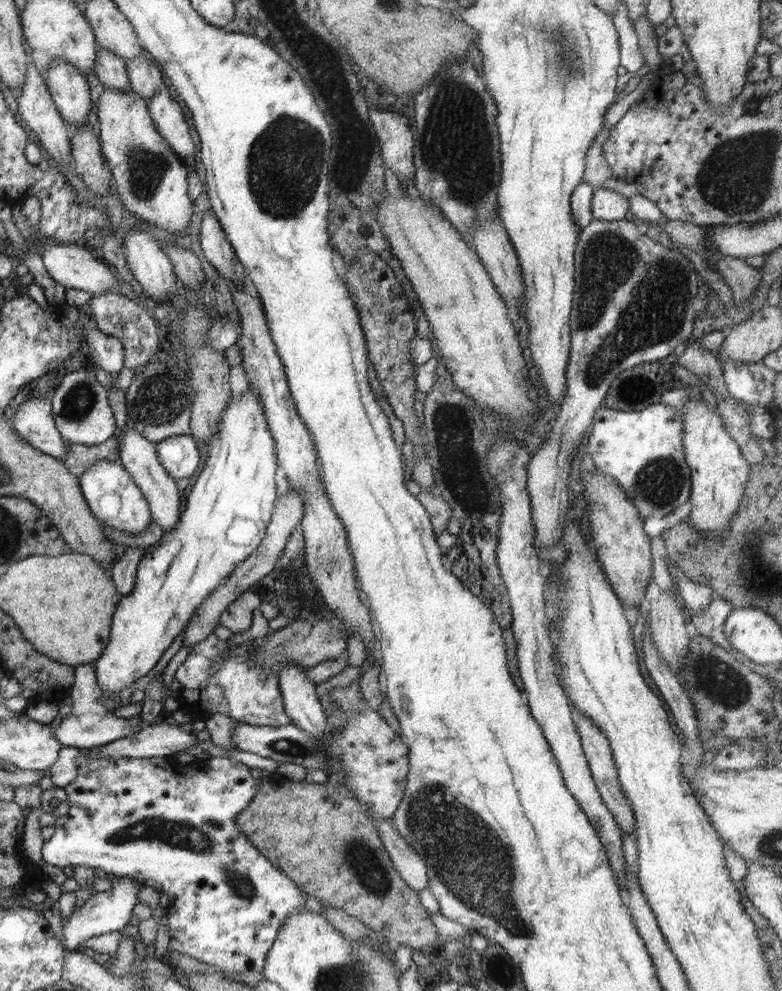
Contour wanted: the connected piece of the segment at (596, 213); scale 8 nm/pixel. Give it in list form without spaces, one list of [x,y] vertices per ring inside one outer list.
[[[606,187],[597,188],[593,192],[591,211],[594,219],[605,221],[622,221],[630,216],[628,199]]]

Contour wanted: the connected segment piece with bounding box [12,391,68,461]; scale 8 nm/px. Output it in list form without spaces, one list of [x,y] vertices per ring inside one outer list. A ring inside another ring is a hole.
[[[50,393],[30,396],[16,409],[12,427],[18,437],[55,459],[64,460],[68,442],[56,429]]]

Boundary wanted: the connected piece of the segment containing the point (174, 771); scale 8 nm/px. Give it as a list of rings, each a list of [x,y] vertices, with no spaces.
[[[212,755],[205,762],[179,764],[169,757],[152,758],[130,758],[124,756],[91,756],[82,764],[78,764],[78,777],[63,790],[68,798],[68,813],[56,818],[55,832],[51,838],[44,841],[42,848],[42,860],[47,865],[65,866],[84,865],[87,867],[101,868],[109,873],[111,877],[132,877],[140,880],[142,884],[154,887],[160,892],[165,892],[170,901],[166,909],[168,916],[168,932],[170,935],[168,951],[181,952],[187,954],[214,970],[229,972],[229,974],[242,974],[249,970],[263,970],[266,955],[270,947],[274,944],[278,931],[282,929],[282,924],[286,918],[294,912],[300,912],[300,908],[306,908],[301,888],[285,872],[278,870],[268,859],[266,859],[246,840],[236,823],[238,815],[250,805],[250,801],[256,796],[258,780],[250,774],[250,768],[242,761],[227,756]]]

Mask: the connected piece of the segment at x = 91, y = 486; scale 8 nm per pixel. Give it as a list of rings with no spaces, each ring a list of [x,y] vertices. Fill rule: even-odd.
[[[97,460],[79,479],[90,510],[102,524],[138,534],[144,532],[153,521],[146,497],[119,460]]]

